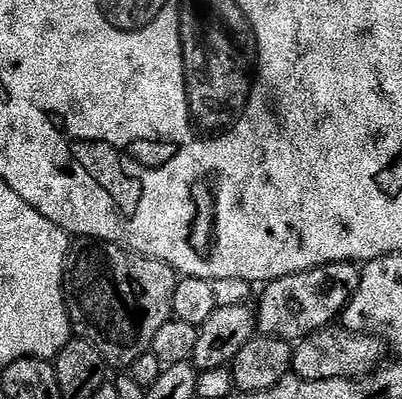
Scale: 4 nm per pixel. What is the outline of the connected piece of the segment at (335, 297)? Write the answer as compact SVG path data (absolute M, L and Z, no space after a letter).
M350 262L326 264L294 276L282 276L263 287L260 307L255 307L256 324L261 335L281 338L295 344L301 338L331 327L343 315L360 283L361 267Z

